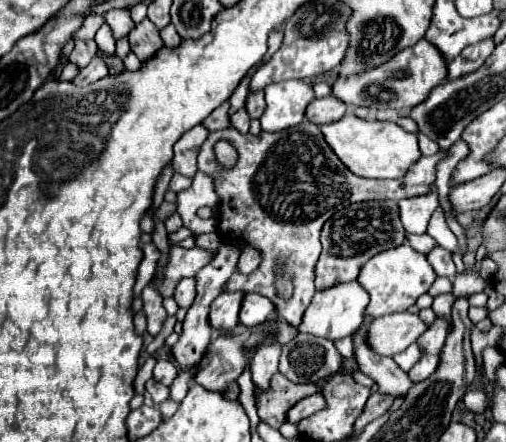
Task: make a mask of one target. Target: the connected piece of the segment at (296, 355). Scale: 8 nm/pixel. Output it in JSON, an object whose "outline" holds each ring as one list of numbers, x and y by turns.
{"outline":[[297,334,283,346,279,372,291,382,319,384,323,378,335,374,343,364,331,340,313,334]]}

